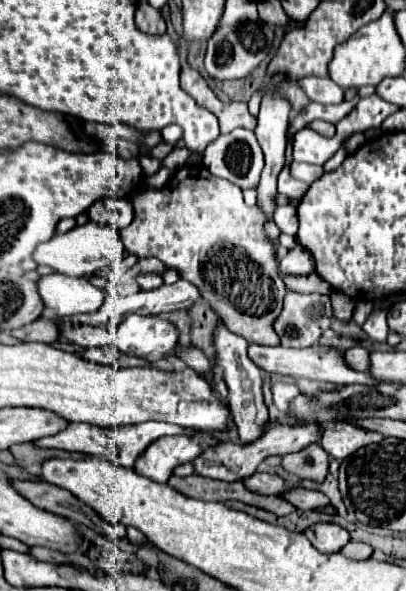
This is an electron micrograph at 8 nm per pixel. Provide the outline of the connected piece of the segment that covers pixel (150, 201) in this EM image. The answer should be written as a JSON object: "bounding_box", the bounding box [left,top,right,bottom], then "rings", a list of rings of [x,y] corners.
{"bounding_box":[121,166,287,346],"rings":[[[183,166],[175,172],[175,176],[161,190],[141,192],[133,198],[135,218],[133,222],[121,230],[123,244],[129,254],[137,258],[159,258],[165,268],[173,268],[179,276],[197,286],[201,298],[205,298],[219,320],[233,332],[243,336],[249,344],[275,346],[279,344],[279,336],[275,336],[273,320],[279,316],[283,308],[283,296],[287,286],[279,274],[279,254],[277,244],[267,238],[263,232],[265,214],[259,208],[249,208],[243,202],[241,188],[211,176],[207,168],[201,166]]]}

